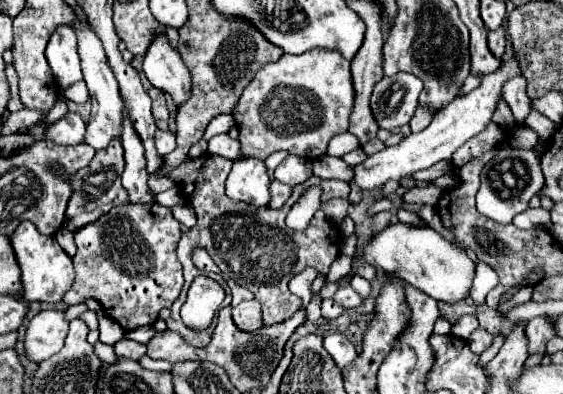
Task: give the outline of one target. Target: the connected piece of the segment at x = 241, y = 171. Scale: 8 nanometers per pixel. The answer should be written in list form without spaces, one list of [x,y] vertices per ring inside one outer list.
[[[259,158],[235,160],[227,178],[227,196],[251,206],[267,206],[269,176],[265,164]]]

